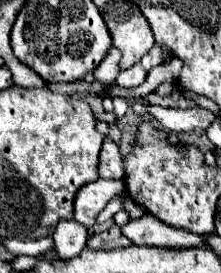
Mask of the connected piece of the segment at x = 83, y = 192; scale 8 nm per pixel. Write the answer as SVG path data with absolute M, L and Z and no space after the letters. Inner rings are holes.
M95 180L87 186L81 186L75 196L75 220L91 228L95 224L97 214L115 198L125 194L123 180L111 182L111 180Z

